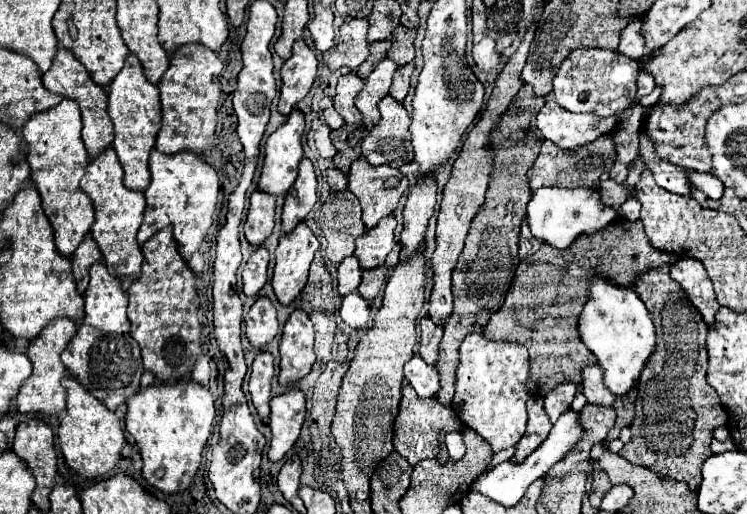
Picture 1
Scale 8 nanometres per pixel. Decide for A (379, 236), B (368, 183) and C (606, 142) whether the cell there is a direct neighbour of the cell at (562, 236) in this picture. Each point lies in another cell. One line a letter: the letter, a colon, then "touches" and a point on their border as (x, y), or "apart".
A: apart
B: apart
C: touches (566, 188)

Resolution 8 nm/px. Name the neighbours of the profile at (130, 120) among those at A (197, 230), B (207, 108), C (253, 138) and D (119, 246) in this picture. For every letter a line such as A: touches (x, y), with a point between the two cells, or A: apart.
A: touches (149, 169)
B: touches (161, 115)
C: apart
D: touches (123, 173)

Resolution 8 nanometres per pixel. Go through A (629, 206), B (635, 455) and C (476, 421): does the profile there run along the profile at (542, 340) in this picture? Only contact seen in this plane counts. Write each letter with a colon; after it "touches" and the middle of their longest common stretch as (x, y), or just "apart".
A: touches (626, 219)
B: touches (649, 270)
C: touches (526, 350)

